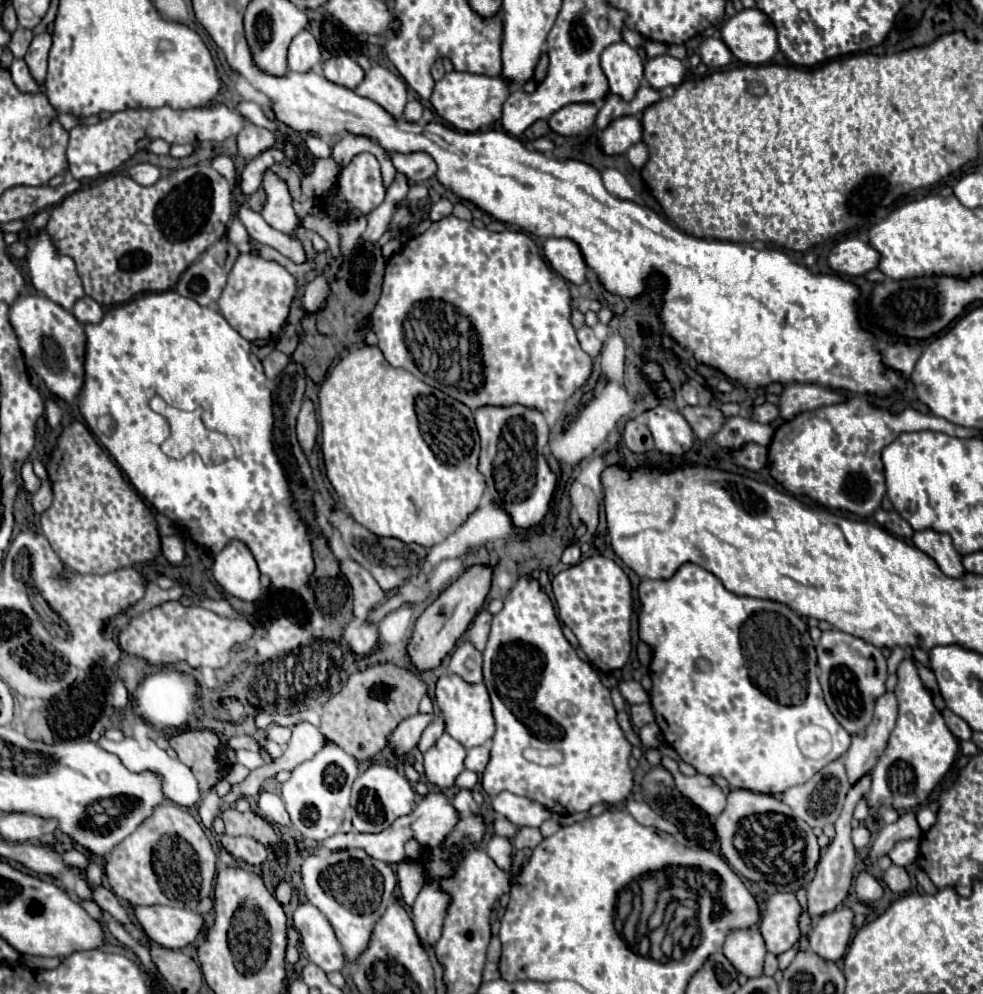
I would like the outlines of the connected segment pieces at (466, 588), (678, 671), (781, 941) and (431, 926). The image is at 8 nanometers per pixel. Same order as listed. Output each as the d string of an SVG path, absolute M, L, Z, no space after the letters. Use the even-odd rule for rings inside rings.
M471 567L467 569L453 585L449 585L437 601L433 601L417 619L415 633L409 643L409 655L417 671L433 669L441 663L441 659L457 645L461 635L467 631L469 623L477 615L477 611L485 603L485 595L491 585L491 569L489 567Z
M685 563L673 575L673 579L667 579L667 581L643 579L641 585L639 585L639 599L641 599L639 637L653 647L653 661L649 665L649 671L651 671L651 679L653 679L651 705L655 709L655 721L661 727L661 733L663 733L665 741L679 753L681 761L693 765L699 773L703 773L707 777L715 777L715 775L723 777L729 783L731 789L749 789L749 791L767 793L767 795L781 795L783 791L787 791L793 785L807 783L827 763L831 763L835 759L841 759L845 755L845 751L851 745L851 735L843 727L839 727L839 723L835 721L835 717L831 715L827 705L823 703L823 691L821 691L819 679L817 679L815 647L813 647L813 641L809 637L807 623L795 611L791 611L787 605L777 603L777 601L761 601L761 599L755 599L755 597L735 595L735 593L727 591L715 575L711 575L709 571L703 571L699 565L693 565L693 563ZM805 725L821 725L831 733L833 749L831 749L829 755L825 755L821 759L809 759L801 753L801 749L797 747L797 731Z
M775 891L765 899L759 919L759 931L769 953L779 957L797 943L801 935L801 915L803 909L793 891Z
M435 881L425 885L415 899L415 905L411 909L413 927L415 927L415 933L421 941L421 945L425 947L425 951L429 951L429 947L439 941L443 915L447 911L449 901L451 899L447 899L447 893L441 893L437 889Z

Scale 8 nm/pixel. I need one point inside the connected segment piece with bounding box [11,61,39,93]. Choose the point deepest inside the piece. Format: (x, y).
(24, 80)

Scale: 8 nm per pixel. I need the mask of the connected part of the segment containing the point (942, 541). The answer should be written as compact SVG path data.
M933 529L917 531L913 535L913 543L917 549L921 549L925 555L935 559L939 569L949 577L961 577L965 573L961 565L961 555L955 551L951 537L945 533L937 533Z

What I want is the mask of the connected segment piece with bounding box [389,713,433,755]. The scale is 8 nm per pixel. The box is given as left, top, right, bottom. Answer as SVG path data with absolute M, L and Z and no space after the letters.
M417 713L409 719L405 719L403 723L399 723L399 727L393 731L391 735L391 747L395 755L401 753L409 753L421 739L421 733L425 731L425 727L433 721L433 713Z

